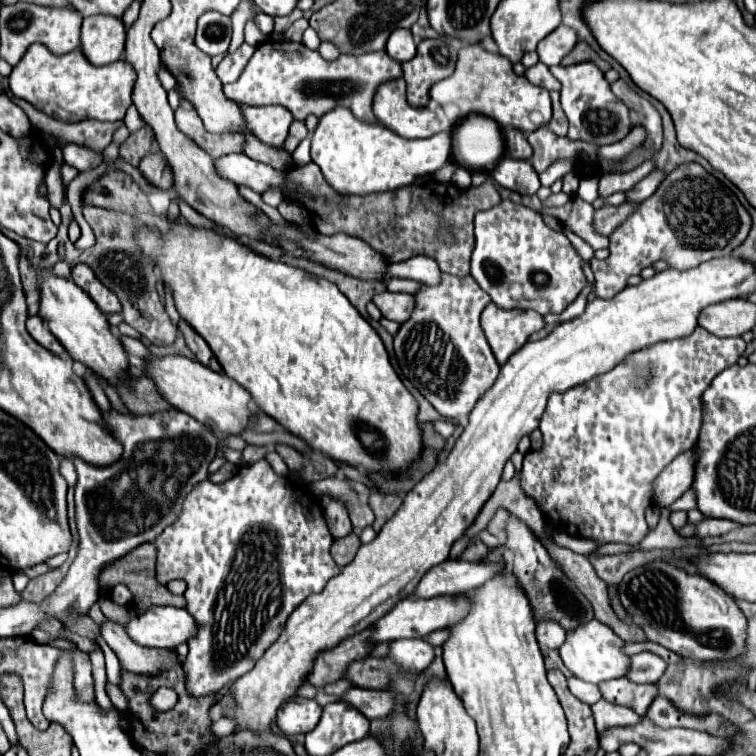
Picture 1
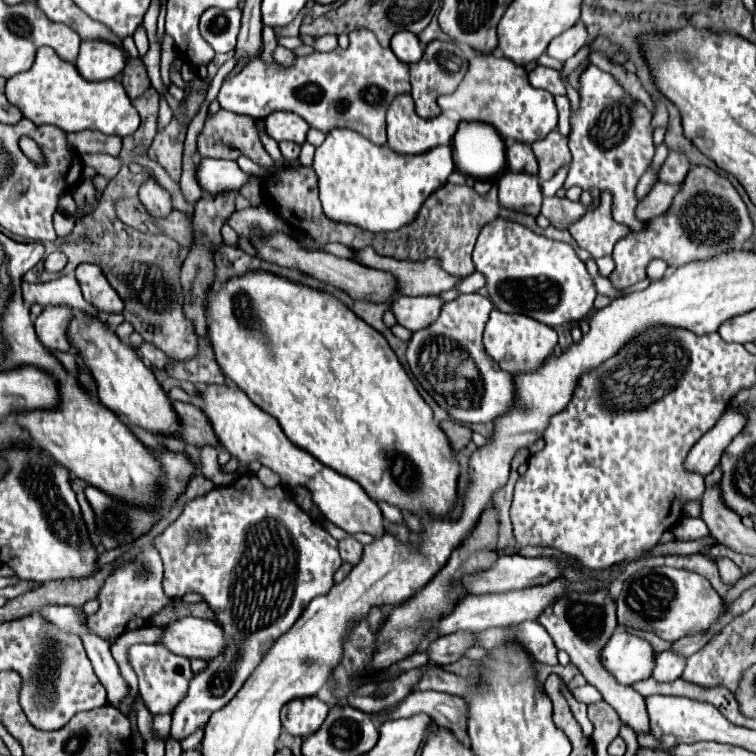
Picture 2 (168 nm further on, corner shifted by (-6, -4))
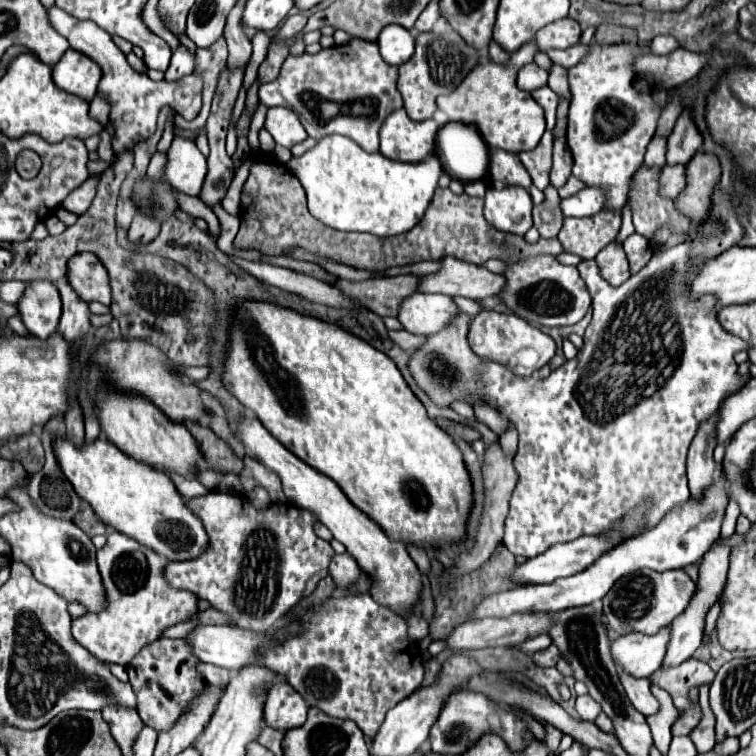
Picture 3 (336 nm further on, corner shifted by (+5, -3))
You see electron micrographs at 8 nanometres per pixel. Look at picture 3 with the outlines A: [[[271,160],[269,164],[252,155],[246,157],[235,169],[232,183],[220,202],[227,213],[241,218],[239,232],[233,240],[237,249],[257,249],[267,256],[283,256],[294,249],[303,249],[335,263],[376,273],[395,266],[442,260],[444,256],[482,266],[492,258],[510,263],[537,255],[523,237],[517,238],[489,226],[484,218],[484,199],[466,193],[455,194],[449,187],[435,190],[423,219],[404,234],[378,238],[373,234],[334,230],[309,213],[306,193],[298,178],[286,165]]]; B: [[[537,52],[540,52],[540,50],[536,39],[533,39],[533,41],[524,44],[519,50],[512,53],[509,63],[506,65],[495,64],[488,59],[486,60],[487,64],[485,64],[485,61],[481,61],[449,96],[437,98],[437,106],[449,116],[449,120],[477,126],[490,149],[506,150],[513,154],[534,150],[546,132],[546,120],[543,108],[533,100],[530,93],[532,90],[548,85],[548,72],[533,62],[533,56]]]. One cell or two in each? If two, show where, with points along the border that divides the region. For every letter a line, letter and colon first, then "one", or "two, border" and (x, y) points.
A: two, border (256, 159), (248, 168), (248, 174), (241, 188), (240, 202), (238, 204), (239, 214)
B: two, border (532, 62), (526, 63), (516, 73), (515, 79), (515, 83), (529, 93)

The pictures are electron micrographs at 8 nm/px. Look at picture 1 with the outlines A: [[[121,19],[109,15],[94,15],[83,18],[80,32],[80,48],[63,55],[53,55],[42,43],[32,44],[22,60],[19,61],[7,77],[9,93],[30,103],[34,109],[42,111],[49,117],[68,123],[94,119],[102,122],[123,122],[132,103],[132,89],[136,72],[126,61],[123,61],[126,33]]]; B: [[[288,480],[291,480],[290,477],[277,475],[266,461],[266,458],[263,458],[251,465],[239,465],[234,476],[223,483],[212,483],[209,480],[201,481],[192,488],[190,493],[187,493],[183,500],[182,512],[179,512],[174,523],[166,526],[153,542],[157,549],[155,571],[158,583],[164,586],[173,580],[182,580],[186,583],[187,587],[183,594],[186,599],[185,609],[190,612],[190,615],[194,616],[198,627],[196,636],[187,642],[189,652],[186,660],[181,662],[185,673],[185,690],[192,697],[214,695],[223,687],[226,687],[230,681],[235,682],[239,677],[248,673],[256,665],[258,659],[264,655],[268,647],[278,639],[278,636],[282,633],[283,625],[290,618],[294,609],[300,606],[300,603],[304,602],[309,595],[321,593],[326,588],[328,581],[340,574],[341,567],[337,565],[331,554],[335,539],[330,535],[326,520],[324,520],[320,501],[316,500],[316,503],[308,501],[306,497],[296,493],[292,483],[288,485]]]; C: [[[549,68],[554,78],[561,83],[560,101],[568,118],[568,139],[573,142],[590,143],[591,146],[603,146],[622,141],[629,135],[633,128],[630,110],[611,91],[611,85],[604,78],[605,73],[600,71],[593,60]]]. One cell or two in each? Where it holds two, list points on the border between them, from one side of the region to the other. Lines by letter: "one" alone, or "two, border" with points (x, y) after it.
A: two, border (80, 48), (81, 52), (96, 65), (107, 64), (119, 58), (122, 59)
B: one
C: one

